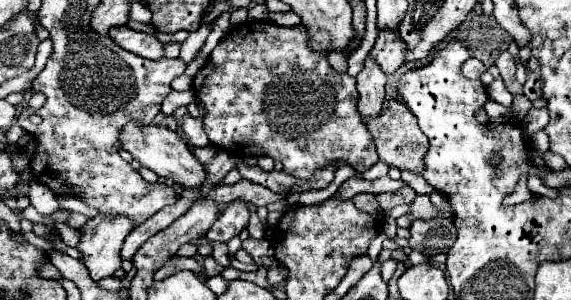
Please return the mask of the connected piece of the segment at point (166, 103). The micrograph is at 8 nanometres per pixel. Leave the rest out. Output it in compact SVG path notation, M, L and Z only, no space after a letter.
M172 90L161 104L161 112L165 117L160 122L160 125L163 127L168 127L166 117L172 114L177 108L187 106L187 104L189 104L193 98L194 92L192 90L183 92Z

